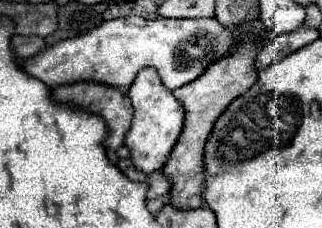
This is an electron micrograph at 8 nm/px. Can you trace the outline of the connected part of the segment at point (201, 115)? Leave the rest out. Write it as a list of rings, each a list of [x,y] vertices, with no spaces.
[[[260,19],[240,23],[240,25],[236,25],[236,45],[234,45],[234,49],[228,55],[220,57],[218,63],[210,63],[198,79],[194,79],[192,83],[174,91],[176,99],[180,99],[182,105],[186,107],[186,123],[184,123],[182,135],[176,143],[176,147],[170,153],[168,163],[162,169],[174,181],[174,185],[172,185],[172,195],[174,197],[170,199],[170,203],[174,207],[180,207],[180,209],[204,207],[202,187],[204,187],[204,181],[206,181],[206,175],[204,175],[204,169],[206,169],[204,167],[206,139],[210,137],[212,125],[222,115],[222,109],[226,109],[228,103],[232,103],[234,97],[244,95],[258,81],[258,71],[254,67],[254,61],[256,61],[258,51],[262,51],[262,49],[264,49],[264,29],[262,29]]]

